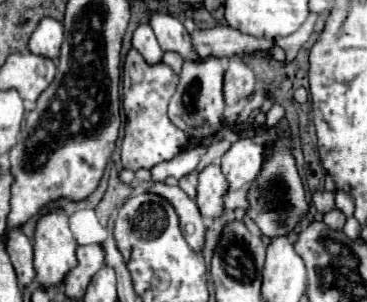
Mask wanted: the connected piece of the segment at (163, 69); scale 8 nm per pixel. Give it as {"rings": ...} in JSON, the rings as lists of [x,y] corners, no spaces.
{"rings":[[[135,49],[127,53],[123,63],[123,109],[127,115],[127,127],[121,143],[121,161],[125,169],[151,169],[157,163],[171,161],[185,149],[185,131],[173,127],[167,117],[169,97],[175,93],[177,81],[179,75],[173,73],[169,65],[159,63],[151,67]]]}

